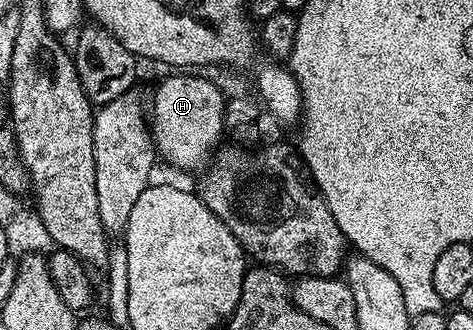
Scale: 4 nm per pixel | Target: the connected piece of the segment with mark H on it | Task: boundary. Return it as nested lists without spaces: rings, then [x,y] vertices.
[[[170,72],[166,79],[154,90],[154,99],[148,102],[148,125],[154,140],[154,148],[159,159],[178,170],[201,171],[219,149],[224,138],[227,95],[214,82],[201,78],[198,72]]]

